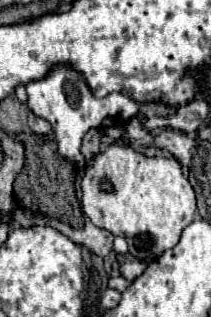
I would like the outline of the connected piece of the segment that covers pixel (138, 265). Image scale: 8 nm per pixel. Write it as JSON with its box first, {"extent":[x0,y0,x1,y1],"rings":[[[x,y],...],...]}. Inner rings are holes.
{"extent":[120,258,150,280],"rings":[[[150,258],[148,260],[132,260],[132,262],[126,262],[126,264],[122,264],[122,268],[120,268],[120,274],[126,278],[126,280],[136,280],[142,272],[144,272],[144,268],[146,268],[146,264],[150,262]]]}

